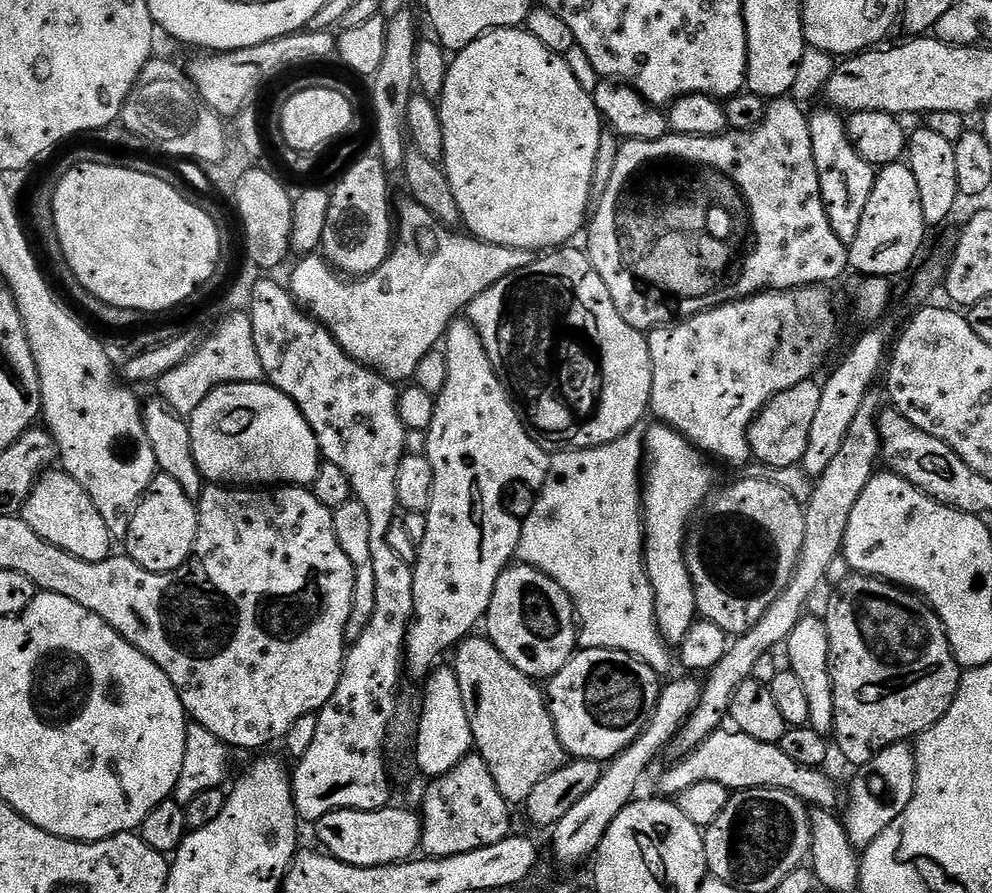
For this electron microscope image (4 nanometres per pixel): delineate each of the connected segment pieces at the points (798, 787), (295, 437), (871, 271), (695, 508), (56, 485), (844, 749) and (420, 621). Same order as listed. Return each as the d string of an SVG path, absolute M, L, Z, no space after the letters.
M721 730L713 732L706 742L702 742L686 757L677 759L673 768L668 768L660 776L660 788L665 797L675 798L698 782L722 782L730 790L746 788L781 788L793 792L798 799L809 806L835 809L836 784L827 776L827 771L807 768L793 762L787 754L782 754L779 744L758 742L745 732Z
M270 383L223 384L221 388L215 388L206 398L206 402L202 402L198 410L194 410L194 414L188 420L188 425L190 426L190 442L194 446L194 462L198 462L198 470L204 476L205 481L225 486L310 486L314 478L318 478L322 457L314 430L306 422L306 418L298 410L294 401Z
M907 163L887 164L879 169L874 182L874 190L870 190L870 202L866 202L866 210L862 214L862 226L858 226L858 238L848 245L848 266L861 277L883 276L893 278L900 276L916 260L920 247L924 244L924 232L929 231L927 222L922 218L922 202L918 195L918 185L914 174Z
M659 422L653 423L653 428L647 429L644 438L644 447L646 449L646 455L644 457L644 466L642 469L642 503L644 506L644 565L648 571L648 577L650 578L650 586L654 590L654 602L656 603L656 621L660 627L660 633L664 635L665 640L669 645L678 646L682 642L682 638L686 638L686 634L690 630L690 626L696 623L698 619L698 613L696 611L696 599L694 598L694 582L690 578L690 570L686 566L684 561L684 542L690 531L690 525L693 523L694 517L692 515L695 512L699 513L703 509L706 501L713 495L716 484L716 472L711 468L709 457L700 449L695 448L689 440L681 432L674 431L673 428L668 427L667 424Z
M48 470L40 476L33 486L28 501L24 504L22 519L38 538L66 550L66 554L74 554L74 558L82 558L86 562L102 562L113 555L114 538L102 522L102 514L98 514L98 506L78 486L78 482L63 470Z
M849 575L835 589L836 601L832 609L826 615L828 625L828 637L830 638L830 666L832 667L832 689L834 690L834 744L840 747L840 752L855 766L868 764L882 750L886 750L895 744L902 744L920 736L930 726L937 724L950 710L954 698L960 689L960 677L962 669L954 654L950 650L950 642L946 638L946 630L942 626L940 616L928 604L928 601L917 596L915 592L909 592L907 588L901 588L895 584L889 584L887 580L879 580L876 576Z
M457 318L453 320L448 328L448 334L442 341L442 351L448 370L446 372L446 386L440 391L440 395L435 397L434 418L430 422L426 439L428 439L428 449L426 455L430 462L430 470L434 470L434 490L430 498L430 506L426 513L426 538L418 545L416 554L416 563L413 567L414 574L414 614L412 615L412 624L408 628L408 637L404 643L404 655L406 657L406 672L409 677L423 681L432 675L432 669L441 663L440 656L444 656L453 651L459 645L460 641L467 640L469 636L481 627L482 621L487 617L490 598L494 598L494 586L504 569L513 563L516 556L516 547L520 544L520 525L519 519L515 520L510 513L504 509L504 491L511 484L529 484L533 490L539 490L548 483L548 466L550 456L542 447L539 440L528 431L509 391L504 387L504 382L500 375L496 373L495 366L490 362L490 354L486 352L486 346L478 334L476 327L472 325L471 320L467 318Z

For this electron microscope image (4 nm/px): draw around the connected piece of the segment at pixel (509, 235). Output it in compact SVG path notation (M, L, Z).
M523 27L496 28L493 32L487 32L485 36L480 36L474 42L470 42L470 46L466 46L461 52L451 57L444 83L444 93L438 97L438 107L444 139L442 167L446 178L450 178L450 187L454 189L454 198L458 202L463 227L471 235L477 240L485 240L487 244L497 244L540 254L545 250L556 250L575 241L572 239L579 232L581 235L585 231L586 221L590 216L590 205L594 200L592 183L600 145L602 117L595 102L592 101L592 93L578 86L578 78L574 78L574 73L570 71L565 57L546 50L546 46L542 46L542 42L538 42L538 38L534 38L534 34L530 34Z

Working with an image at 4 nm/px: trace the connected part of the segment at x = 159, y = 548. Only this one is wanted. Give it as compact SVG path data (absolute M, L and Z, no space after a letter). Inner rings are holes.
M158 474L150 482L148 491L144 493L144 497L140 499L140 504L136 511L132 513L132 521L130 522L130 530L126 537L126 555L131 558L138 566L142 566L147 572L173 572L181 568L186 561L193 559L196 550L196 535L200 529L200 514L198 504L193 497L186 494L186 490L182 490L182 486L178 486L178 482L174 482L174 478Z

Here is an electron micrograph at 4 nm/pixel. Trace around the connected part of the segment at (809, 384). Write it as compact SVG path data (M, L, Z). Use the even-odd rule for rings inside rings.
M815 379L798 382L790 390L778 394L756 416L748 431L748 444L752 447L753 457L772 468L792 468L801 463L806 454L806 442L810 442L810 425L822 398L822 387Z

